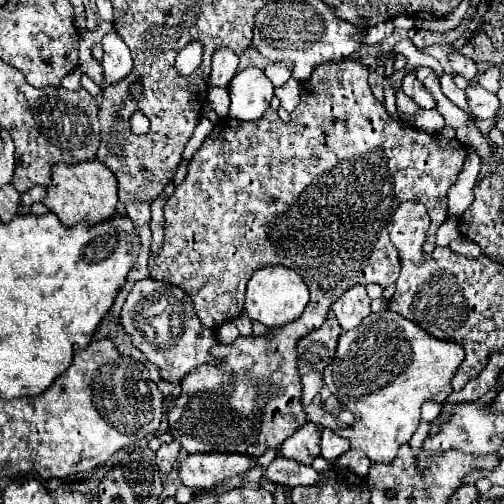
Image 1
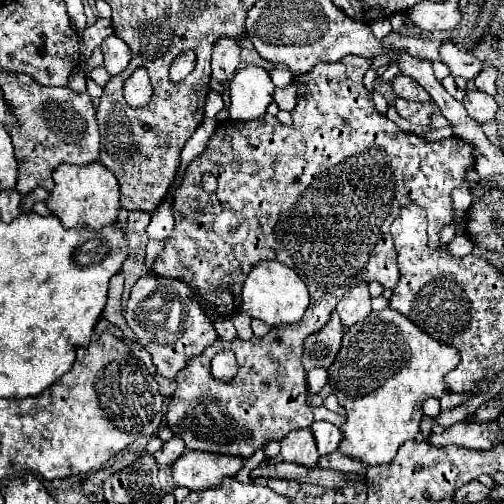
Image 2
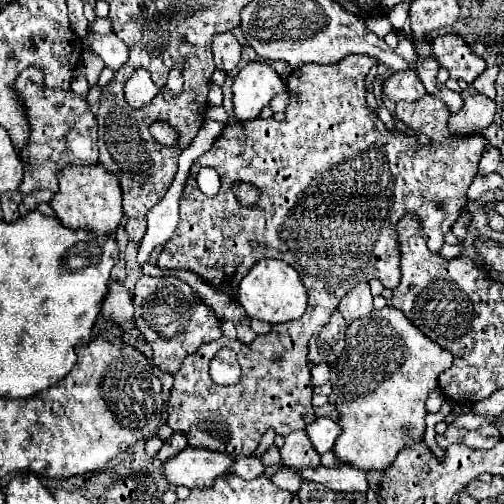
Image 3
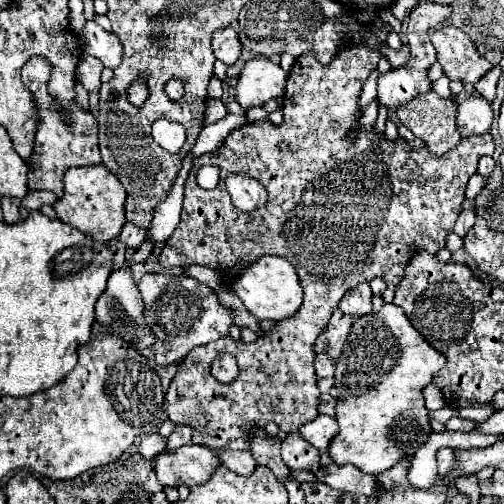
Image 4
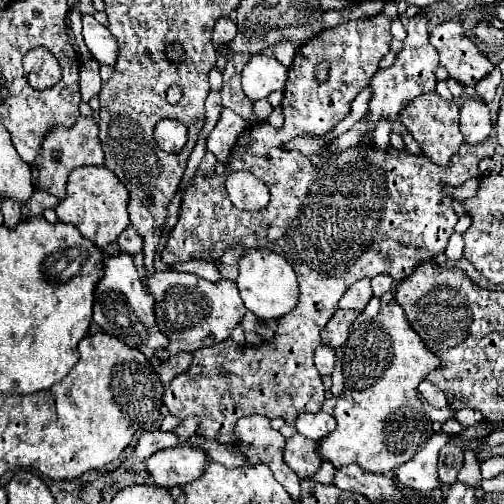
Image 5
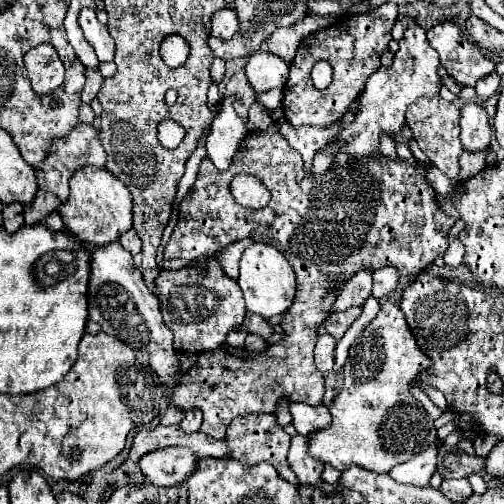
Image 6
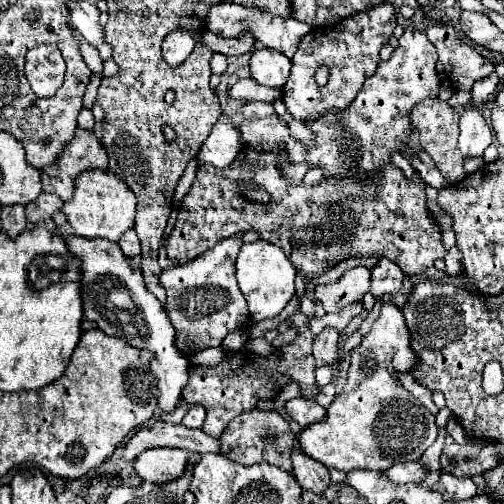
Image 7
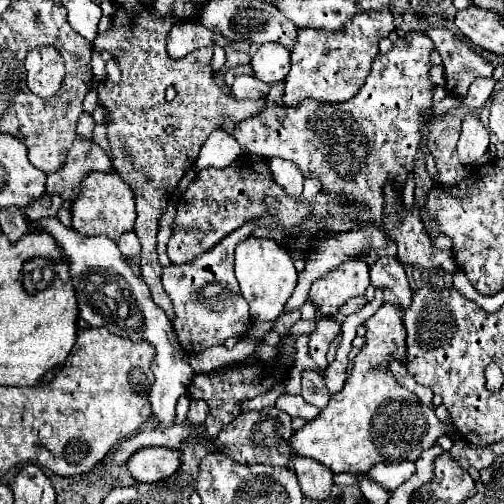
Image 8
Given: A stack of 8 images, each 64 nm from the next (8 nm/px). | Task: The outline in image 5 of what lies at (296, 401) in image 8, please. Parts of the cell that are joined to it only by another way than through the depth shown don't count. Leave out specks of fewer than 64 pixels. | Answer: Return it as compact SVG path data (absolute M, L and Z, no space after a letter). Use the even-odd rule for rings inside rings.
M322 410L316 416L302 416L300 420L296 420L296 430L314 442L326 438L334 428L336 428L336 420Z

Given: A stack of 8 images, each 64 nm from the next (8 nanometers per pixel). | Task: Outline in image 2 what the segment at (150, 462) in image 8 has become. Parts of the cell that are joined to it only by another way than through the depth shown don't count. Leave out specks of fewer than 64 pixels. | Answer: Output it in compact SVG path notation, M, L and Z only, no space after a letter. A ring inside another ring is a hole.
M186 452L172 464L172 478L178 486L186 486L190 490L216 488L224 478L236 476L244 466L240 456L226 454L210 454L210 452Z

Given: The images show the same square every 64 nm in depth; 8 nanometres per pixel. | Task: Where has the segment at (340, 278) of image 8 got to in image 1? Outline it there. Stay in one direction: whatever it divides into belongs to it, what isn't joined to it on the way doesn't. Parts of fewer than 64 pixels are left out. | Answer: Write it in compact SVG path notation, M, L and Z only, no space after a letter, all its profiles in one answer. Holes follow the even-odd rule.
M352 286L346 290L336 304L332 304L332 310L336 306L336 318L342 330L356 328L368 314L370 314L370 298L366 294L364 286Z

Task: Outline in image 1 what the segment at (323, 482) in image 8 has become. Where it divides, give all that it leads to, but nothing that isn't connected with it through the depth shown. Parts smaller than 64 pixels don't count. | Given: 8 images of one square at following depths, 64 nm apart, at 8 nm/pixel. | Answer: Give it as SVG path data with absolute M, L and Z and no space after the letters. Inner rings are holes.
M306 422L288 440L284 440L280 448L282 456L300 464L312 464L314 458L320 456L320 432L322 428L318 424Z

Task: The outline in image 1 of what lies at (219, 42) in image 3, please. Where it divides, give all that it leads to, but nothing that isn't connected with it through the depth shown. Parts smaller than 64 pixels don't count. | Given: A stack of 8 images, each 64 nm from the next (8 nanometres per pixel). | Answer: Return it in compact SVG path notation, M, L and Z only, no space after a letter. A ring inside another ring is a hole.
M220 48L216 50L214 58L212 58L212 72L210 72L210 84L212 86L220 86L220 88L228 88L230 80L234 78L236 70L238 70L238 56L228 52L228 48Z

